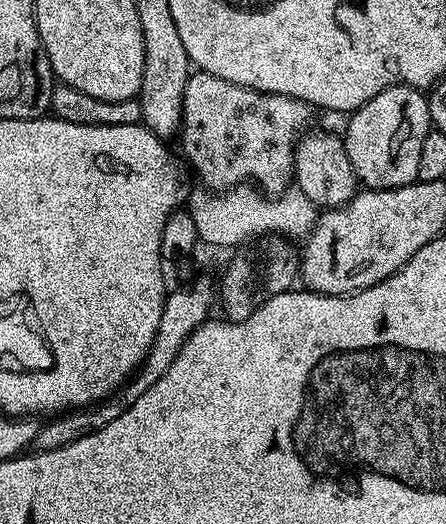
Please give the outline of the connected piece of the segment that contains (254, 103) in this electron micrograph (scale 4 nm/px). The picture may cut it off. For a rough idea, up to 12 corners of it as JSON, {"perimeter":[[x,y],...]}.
{"perimeter":[[196,70],[178,141],[201,182],[293,183],[313,109]]}

